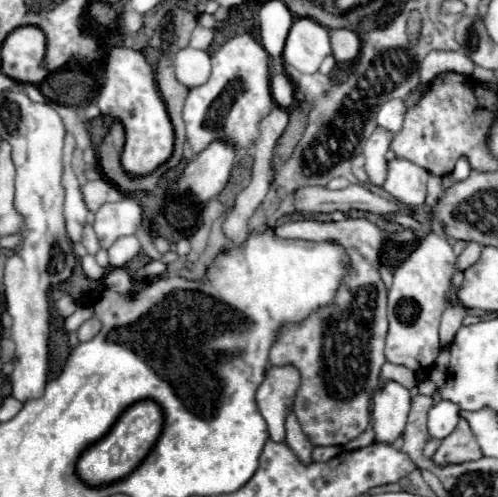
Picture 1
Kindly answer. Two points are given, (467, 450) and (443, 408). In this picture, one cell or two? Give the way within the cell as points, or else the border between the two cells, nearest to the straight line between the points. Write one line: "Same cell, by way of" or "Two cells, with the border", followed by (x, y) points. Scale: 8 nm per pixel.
Two cells, with the border (439, 442), (440, 440), (445, 439), (445, 437), (448, 437), (451, 433), (453, 433), (453, 431), (457, 428), (459, 421), (462, 418)

